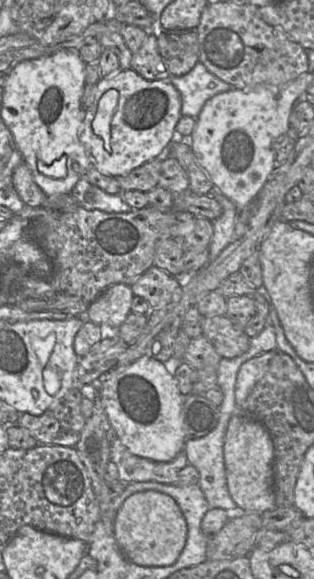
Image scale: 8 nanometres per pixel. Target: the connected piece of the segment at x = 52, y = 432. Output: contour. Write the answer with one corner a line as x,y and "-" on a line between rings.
76,385
66,393
58,404
53,404
42,415
34,416
28,413
21,413
17,423
29,430
38,444
76,447
86,421
82,413
81,404
81,386

